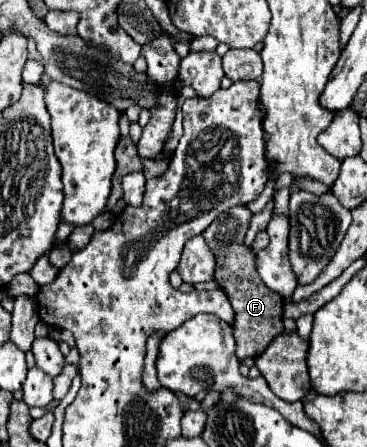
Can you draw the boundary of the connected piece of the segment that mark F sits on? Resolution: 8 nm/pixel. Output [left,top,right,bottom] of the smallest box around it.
[203,206,283,360]

